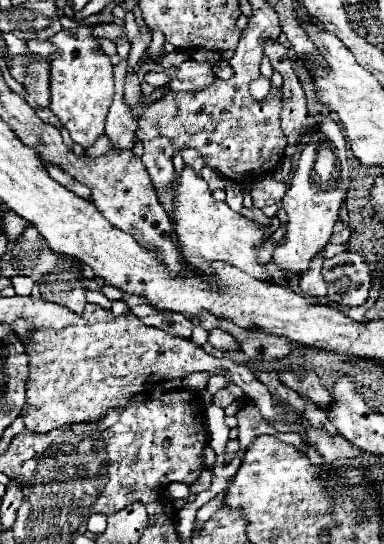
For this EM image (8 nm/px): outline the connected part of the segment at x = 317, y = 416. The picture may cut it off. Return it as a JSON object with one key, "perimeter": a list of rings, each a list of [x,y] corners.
{"perimeter":[[[304,399],[304,417],[310,421],[310,425],[314,425],[314,427],[326,427],[330,421],[328,421],[328,417],[326,417],[326,413],[320,409],[320,407],[316,407],[310,399]]]}

